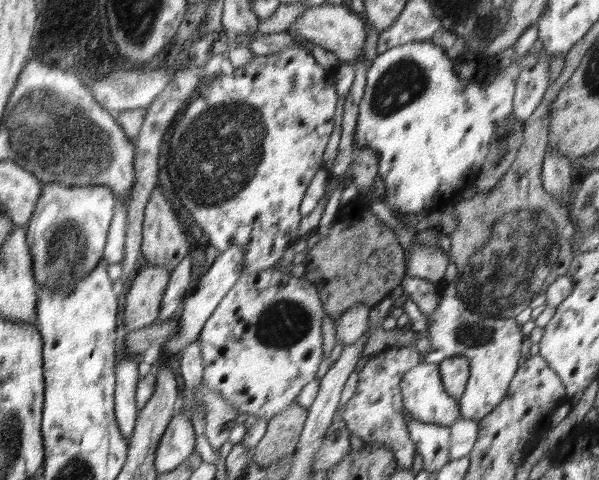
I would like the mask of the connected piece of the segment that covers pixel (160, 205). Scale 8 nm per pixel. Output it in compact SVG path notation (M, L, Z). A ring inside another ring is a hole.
M160 185L156 186L150 199L148 199L148 203L146 203L143 218L141 254L144 256L144 260L147 260L149 266L165 266L171 273L191 250L192 246L180 229L180 224L173 213L170 201L162 194Z

